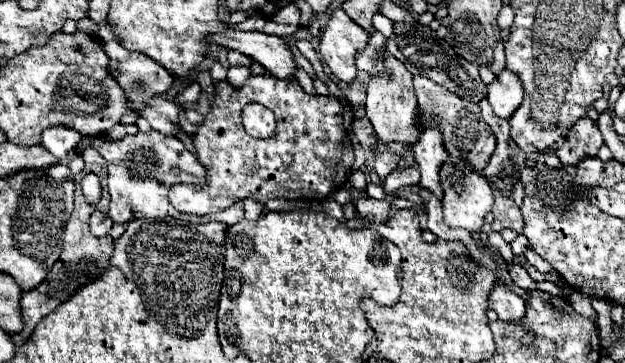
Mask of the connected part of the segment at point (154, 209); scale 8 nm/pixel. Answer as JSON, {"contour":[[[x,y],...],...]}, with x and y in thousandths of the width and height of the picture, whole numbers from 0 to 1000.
{"contour":[[[242,358],[235,369],[219,364],[213,375],[200,375],[197,386],[168,386],[168,380],[133,380],[126,408],[136,397],[146,397],[158,413],[158,424],[174,452],[174,534],[178,534],[178,567],[174,595],[181,612],[206,612],[216,601],[283,601],[306,617],[331,617],[331,612],[357,612],[363,623],[373,623],[389,606],[389,562],[376,556],[370,573],[347,584],[334,601],[306,601],[293,595],[277,579],[274,556],[267,551],[267,529],[277,507],[328,507],[331,474],[325,452],[296,408],[296,397],[286,380],[261,375],[251,358]]]}

